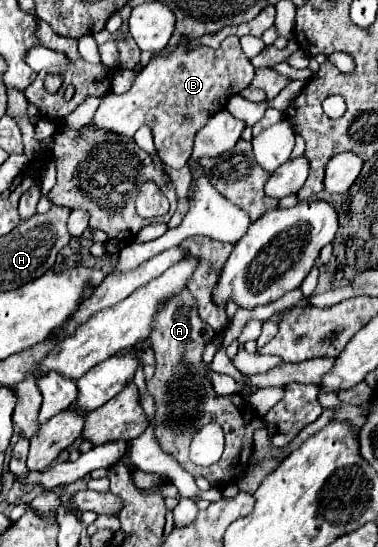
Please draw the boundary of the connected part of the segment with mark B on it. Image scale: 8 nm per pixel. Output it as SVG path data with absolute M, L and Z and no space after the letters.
M228 36L218 50L206 46L188 50L188 44L182 42L172 54L152 58L126 94L104 96L90 124L128 138L132 138L134 132L146 124L152 128L160 160L172 168L184 168L192 154L192 140L206 124L208 116L220 112L230 94L234 96L248 88L252 78L254 66L242 52L238 36Z

